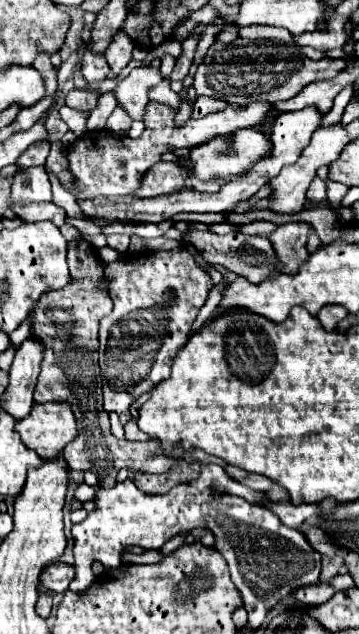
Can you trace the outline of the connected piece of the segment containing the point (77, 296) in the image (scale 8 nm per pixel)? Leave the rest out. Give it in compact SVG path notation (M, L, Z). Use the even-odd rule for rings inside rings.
M77 238L77 240L67 242L67 248L69 248L69 266L73 266L71 282L61 290L45 292L45 296L41 296L41 300L37 300L37 308L33 308L31 318L29 318L29 320L33 320L31 336L41 336L41 342L45 344L45 360L49 360L47 356L55 356L53 364L51 364L51 360L49 362L43 360L39 382L35 388L35 402L57 400L57 402L71 404L79 434L73 442L69 442L65 446L63 456L73 470L89 470L89 472L97 474L99 488L111 488L113 484L117 484L117 472L123 466L129 466L131 470L149 470L151 474L163 474L175 464L175 460L165 452L165 448L159 444L159 440L149 438L145 442L119 442L109 430L109 416L101 404L103 394L101 394L101 372L99 372L99 364L97 364L97 348L99 348L97 330L99 330L99 320L113 310L113 302L109 298L109 290L101 288L103 262L99 260L95 246L85 242L83 238Z

